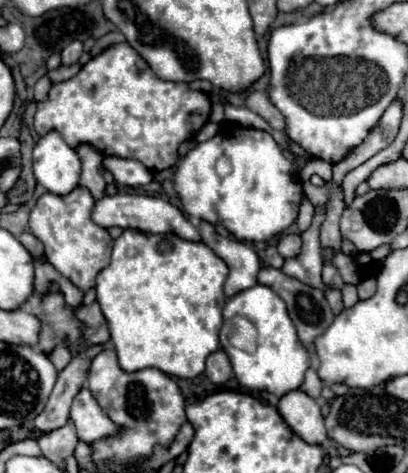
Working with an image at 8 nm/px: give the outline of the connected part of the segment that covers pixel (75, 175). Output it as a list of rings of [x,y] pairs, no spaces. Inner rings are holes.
[[[52,130],[34,144],[34,176],[52,194],[70,194],[80,180],[80,158],[64,138]]]

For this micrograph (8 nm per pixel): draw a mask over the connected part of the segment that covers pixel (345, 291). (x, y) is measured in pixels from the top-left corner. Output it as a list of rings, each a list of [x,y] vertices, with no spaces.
[[[346,284],[341,291],[342,291],[343,305],[345,308],[352,307],[359,301],[356,286],[351,284]]]

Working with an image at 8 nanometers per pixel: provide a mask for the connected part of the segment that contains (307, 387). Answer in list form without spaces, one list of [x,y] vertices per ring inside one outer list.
[[[308,368],[306,370],[306,376],[304,376],[304,382],[300,384],[300,390],[306,392],[308,396],[312,396],[312,398],[318,398],[320,396],[322,382],[320,382],[320,378],[318,378],[318,374],[316,374],[314,368]]]

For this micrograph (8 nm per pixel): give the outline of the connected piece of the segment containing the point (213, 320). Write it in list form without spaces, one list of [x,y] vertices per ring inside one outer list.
[[[132,228],[124,230],[114,240],[110,264],[96,276],[98,302],[102,306],[102,312],[104,312],[106,320],[108,320],[112,344],[116,348],[120,366],[126,372],[136,372],[136,370],[142,370],[142,368],[150,368],[152,366],[152,368],[162,370],[164,374],[178,376],[178,378],[196,378],[198,374],[202,374],[204,372],[204,362],[206,362],[208,354],[212,354],[212,350],[218,350],[220,348],[220,344],[218,344],[218,332],[222,328],[222,308],[224,308],[224,302],[226,302],[226,296],[224,296],[224,290],[222,290],[222,286],[226,282],[226,276],[228,276],[228,266],[204,242],[190,242],[190,240],[184,240],[184,238],[176,236],[176,234],[144,234],[144,232],[132,230]]]

